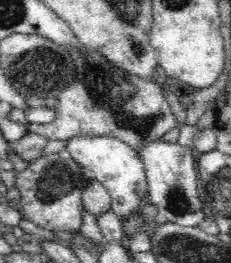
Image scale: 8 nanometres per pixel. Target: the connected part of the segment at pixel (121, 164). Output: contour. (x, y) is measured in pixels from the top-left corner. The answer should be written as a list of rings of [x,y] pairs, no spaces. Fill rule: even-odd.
[[[78,136],[66,142],[66,148],[72,159],[80,167],[89,170],[95,177],[95,180],[106,187],[107,194],[111,198],[111,208],[119,220],[127,217],[134,209],[147,197],[148,185],[144,162],[141,160],[138,151],[132,149],[124,141],[116,138],[104,136]]]

